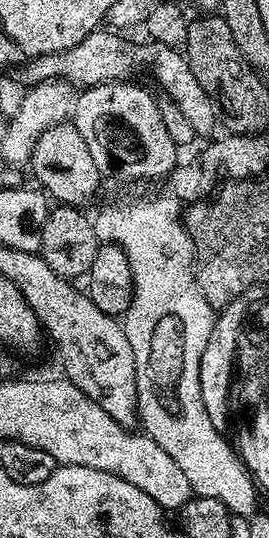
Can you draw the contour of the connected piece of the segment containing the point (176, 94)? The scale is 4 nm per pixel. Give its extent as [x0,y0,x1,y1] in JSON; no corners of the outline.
[16,28,218,136]

